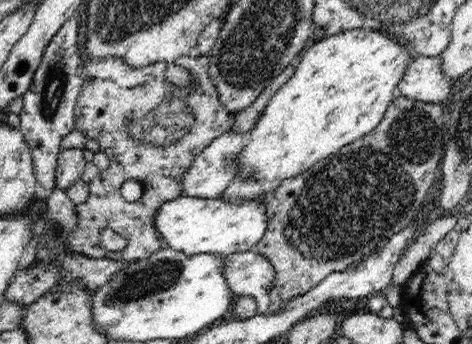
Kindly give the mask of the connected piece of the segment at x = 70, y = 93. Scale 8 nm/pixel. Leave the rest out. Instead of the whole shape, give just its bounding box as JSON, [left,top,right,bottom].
[18,17,85,189]

